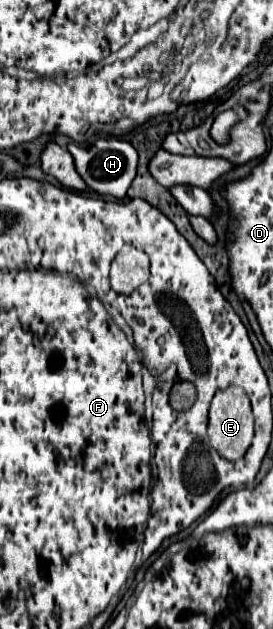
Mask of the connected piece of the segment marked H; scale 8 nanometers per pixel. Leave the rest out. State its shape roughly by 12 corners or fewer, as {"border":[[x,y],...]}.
{"border":[[109,138],[69,144],[77,172],[99,194],[123,198],[139,154]]}

